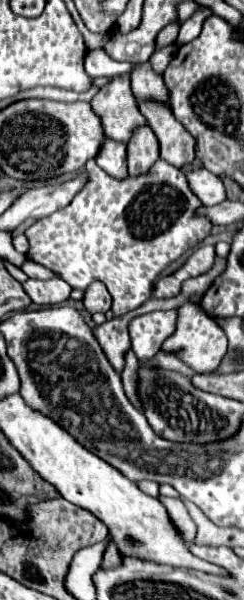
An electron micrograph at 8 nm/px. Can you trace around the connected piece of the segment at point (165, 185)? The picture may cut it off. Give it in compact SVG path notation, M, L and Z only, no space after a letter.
M89 159L85 169L89 173L89 183L79 195L75 195L71 205L55 211L55 215L35 221L25 231L29 239L27 259L47 267L73 289L85 291L91 281L103 281L113 297L111 311L119 317L137 309L151 297L153 281L159 277L159 273L179 259L187 249L199 245L209 235L211 223L203 221L203 217L195 217L195 209L201 205L199 199L191 193L191 189L187 189L183 171L163 159L157 159L147 173L127 179L115 179L103 173L95 159Z

